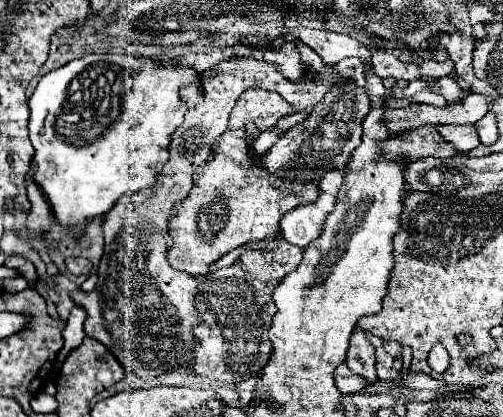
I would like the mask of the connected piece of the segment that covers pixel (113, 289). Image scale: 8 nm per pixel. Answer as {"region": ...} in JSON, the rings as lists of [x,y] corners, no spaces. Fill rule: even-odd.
{"region":[[[230,58],[202,72],[200,84],[204,102],[190,108],[182,126],[174,132],[170,142],[170,160],[156,176],[154,188],[146,188],[146,192],[136,192],[134,196],[124,196],[110,212],[106,212],[102,220],[106,246],[98,266],[98,286],[92,292],[72,292],[72,298],[88,312],[84,322],[86,336],[102,342],[110,352],[114,352],[128,372],[134,372],[134,350],[188,352],[192,346],[192,328],[200,322],[200,314],[194,308],[198,284],[194,276],[170,268],[170,262],[166,260],[166,248],[170,248],[168,218],[174,204],[190,192],[192,170],[206,162],[216,138],[228,130],[228,116],[236,100],[246,88],[260,86],[264,90],[276,90],[294,106],[296,112],[314,108],[328,92],[328,86],[340,78],[340,74],[328,70],[336,70],[336,66],[328,64],[320,72],[308,70],[308,78],[292,82],[266,60]]]}

